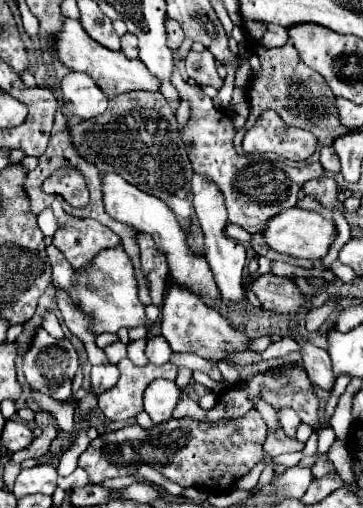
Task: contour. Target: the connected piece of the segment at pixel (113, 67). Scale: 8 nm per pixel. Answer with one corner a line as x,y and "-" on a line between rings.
63,17
63,27
53,37
53,51
55,51
55,57
59,59
59,63
63,63
67,69
81,71
81,73
87,73
89,77
93,77
93,81
103,89
103,93
107,97
113,97
113,95
119,95
119,93
127,93
127,91
135,91
135,89
159,91
157,77
153,77
149,73
149,69
143,65
143,61
127,59
125,53
121,53
121,51
105,49
103,45
93,41
85,33
81,23
75,21
75,19

